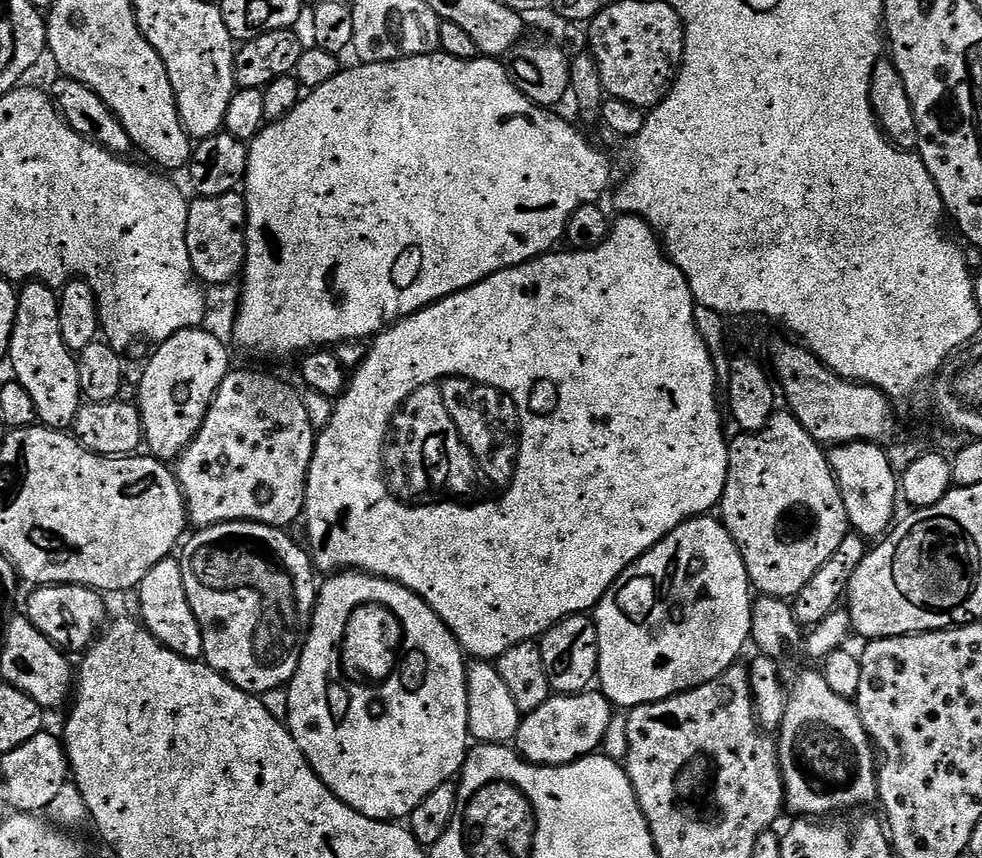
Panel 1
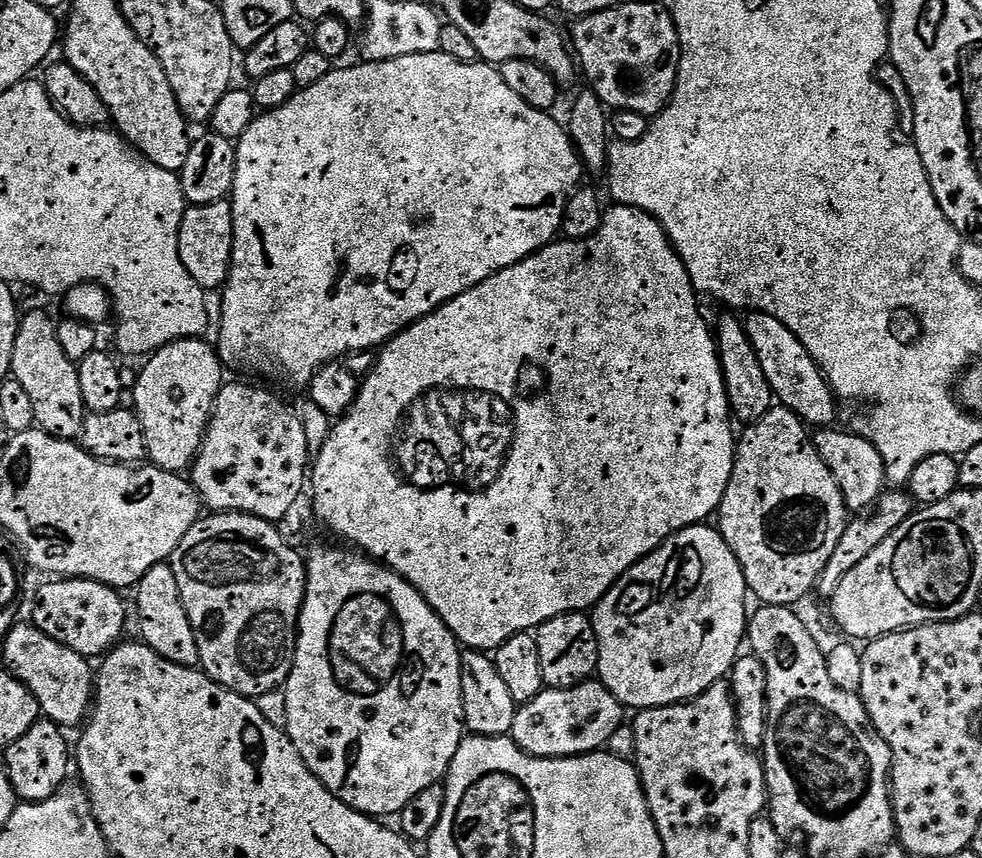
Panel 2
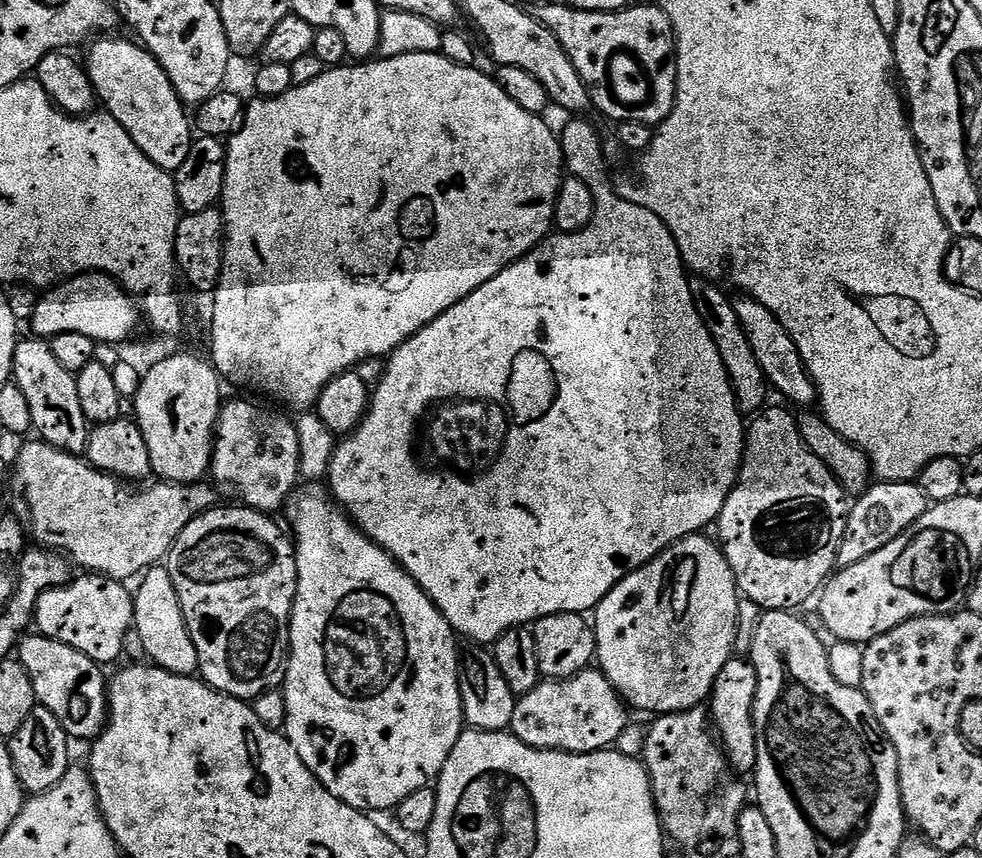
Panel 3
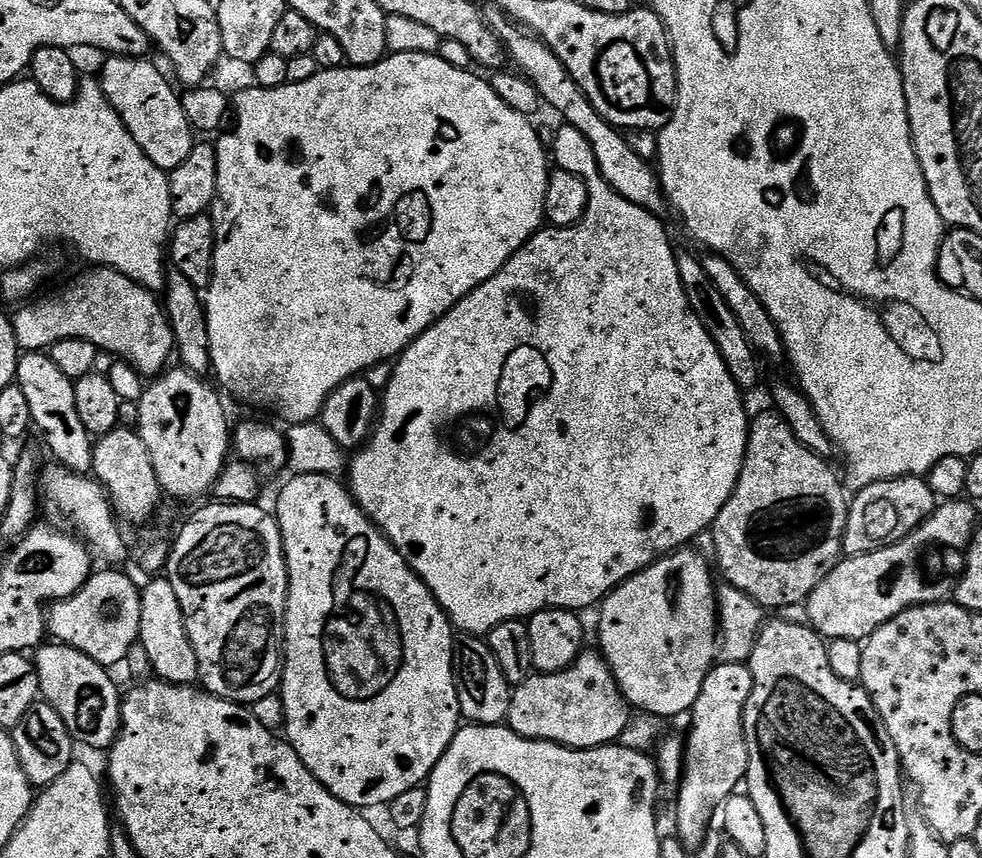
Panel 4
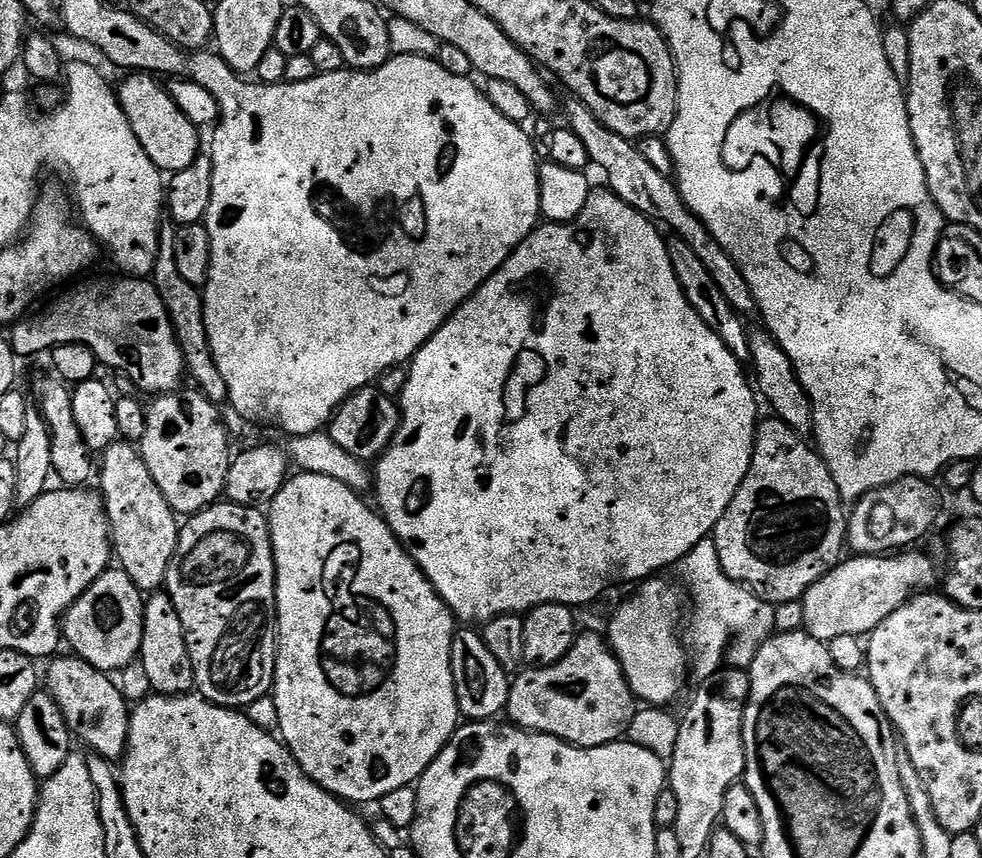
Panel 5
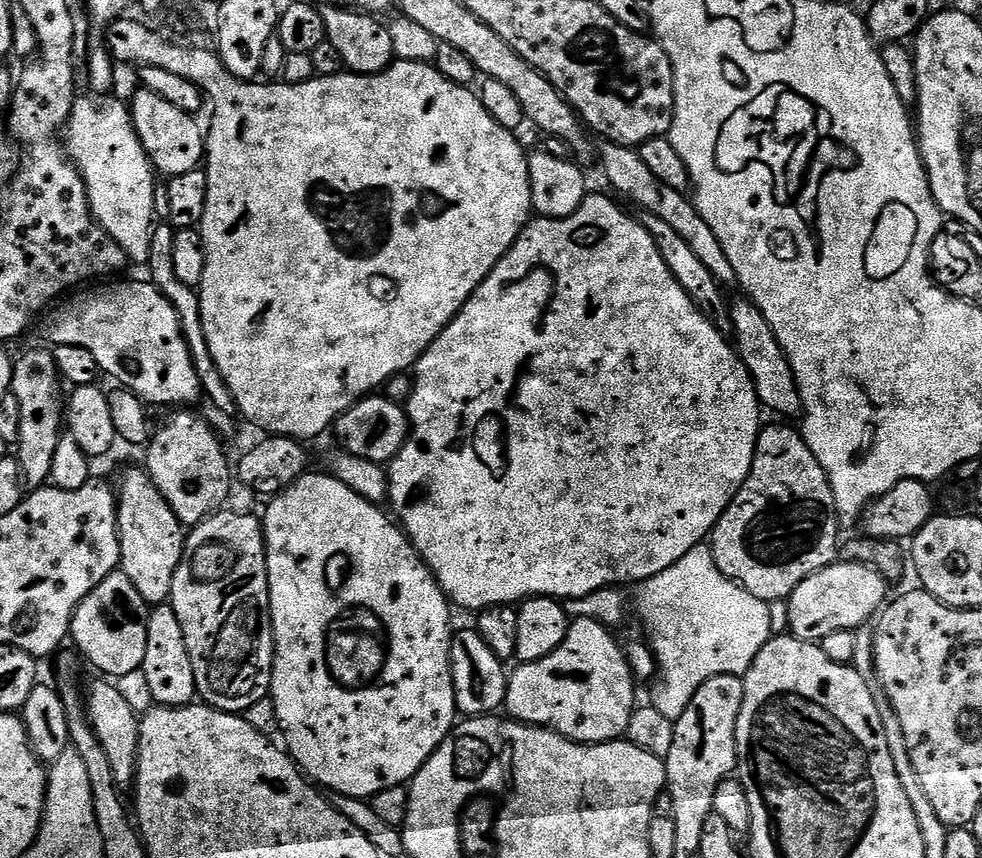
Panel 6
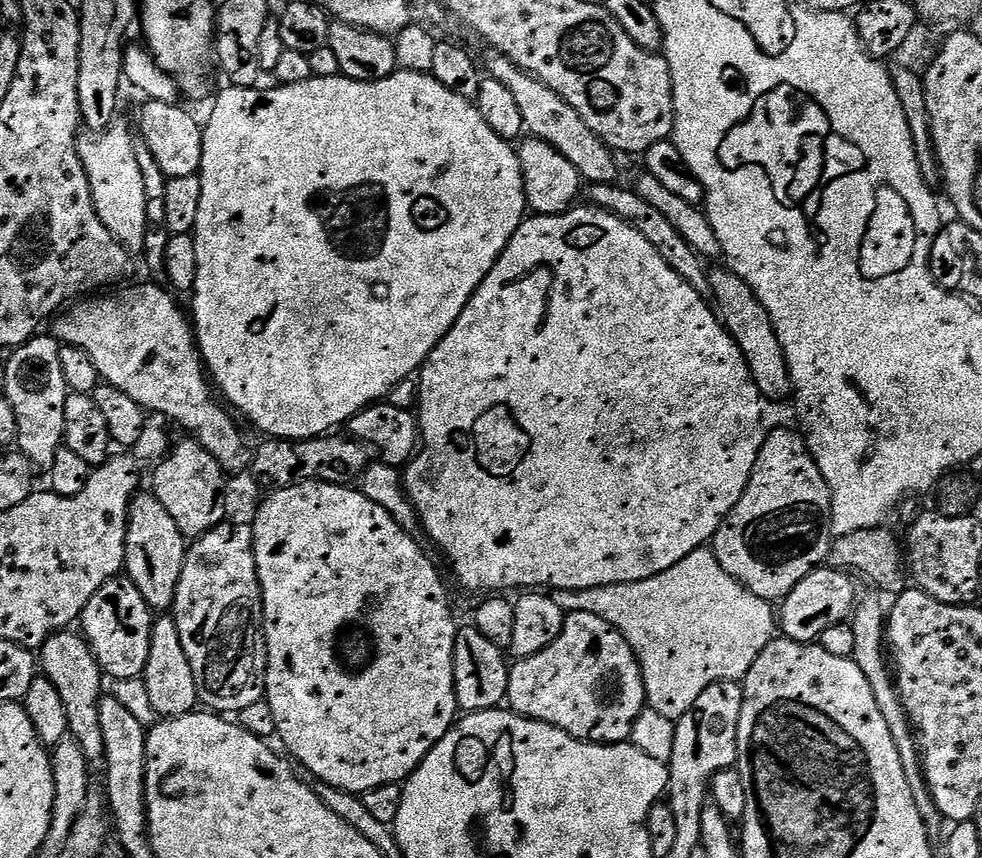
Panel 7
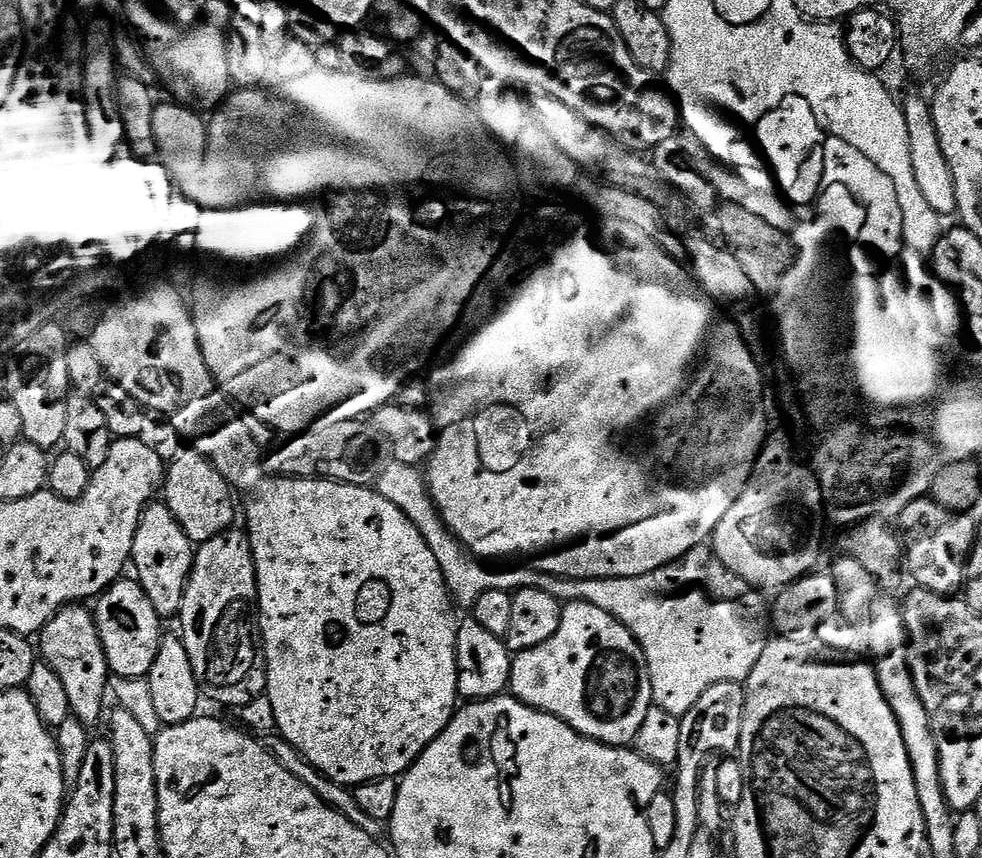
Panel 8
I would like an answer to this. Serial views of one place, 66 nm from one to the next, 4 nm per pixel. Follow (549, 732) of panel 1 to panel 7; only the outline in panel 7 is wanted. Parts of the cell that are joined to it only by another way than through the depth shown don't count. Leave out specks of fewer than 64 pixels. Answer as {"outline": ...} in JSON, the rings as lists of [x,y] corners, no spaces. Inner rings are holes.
{"outline":[[[569,612],[565,615],[562,634],[533,656],[516,660],[508,669],[508,695],[506,704],[511,711],[531,720],[540,720],[554,726],[575,740],[587,740],[590,744],[622,744],[631,737],[632,727],[638,714],[644,711],[644,676],[640,672],[640,661],[626,638],[610,626],[598,614]]]}

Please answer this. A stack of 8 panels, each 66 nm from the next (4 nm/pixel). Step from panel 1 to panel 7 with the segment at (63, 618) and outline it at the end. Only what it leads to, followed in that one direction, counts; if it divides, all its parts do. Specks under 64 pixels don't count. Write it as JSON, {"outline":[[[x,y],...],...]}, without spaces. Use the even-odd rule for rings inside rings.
{"outline":[[[127,576],[103,584],[88,600],[80,619],[83,635],[91,645],[101,671],[113,681],[134,680],[143,675],[150,654],[153,623],[151,608]]]}

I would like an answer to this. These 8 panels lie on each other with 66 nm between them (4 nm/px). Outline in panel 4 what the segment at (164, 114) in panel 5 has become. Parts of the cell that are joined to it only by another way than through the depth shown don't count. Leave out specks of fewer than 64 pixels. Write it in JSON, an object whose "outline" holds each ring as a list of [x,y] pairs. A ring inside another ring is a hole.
{"outline":[[[113,56],[105,59],[105,61],[104,69],[98,73],[100,85],[106,94],[106,98],[110,102],[110,106],[114,106],[114,110],[122,118],[126,130],[130,130],[134,142],[138,142],[138,146],[142,146],[144,153],[146,153],[159,168],[164,169],[165,172],[172,172],[178,166],[182,166],[182,162],[186,162],[186,158],[190,154],[194,143],[194,129],[192,125],[188,123],[188,119],[184,113],[183,99],[178,95],[178,92],[176,96],[175,90],[172,89],[173,81],[171,79],[168,81],[167,78],[151,64],[151,59],[148,58]]]}

